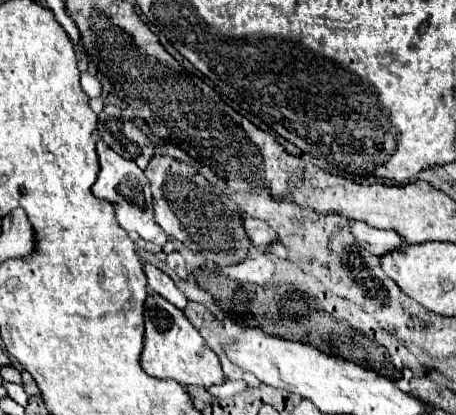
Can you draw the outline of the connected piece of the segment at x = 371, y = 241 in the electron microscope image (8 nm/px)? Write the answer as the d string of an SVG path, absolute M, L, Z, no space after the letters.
M363 221L353 223L353 235L357 237L357 241L365 249L369 249L377 257L393 253L393 251L397 251L405 245L405 239L397 231L393 231L393 229L375 229L375 227L371 227Z

